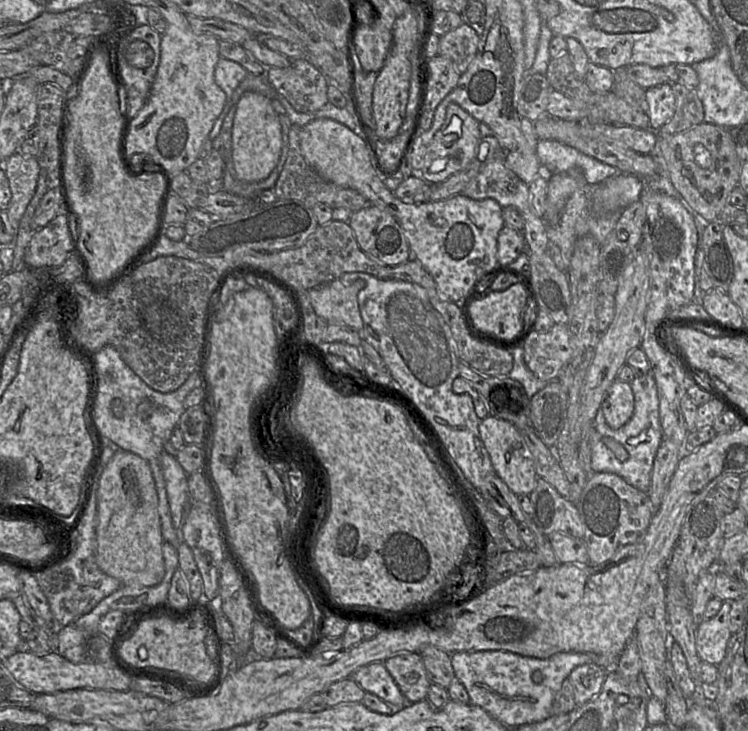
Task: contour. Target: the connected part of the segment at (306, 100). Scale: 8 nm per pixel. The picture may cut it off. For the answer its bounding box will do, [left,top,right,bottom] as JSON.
[266,59,330,112]

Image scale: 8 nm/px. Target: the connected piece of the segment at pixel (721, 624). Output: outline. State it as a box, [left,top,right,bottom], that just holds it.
[695,601,731,665]

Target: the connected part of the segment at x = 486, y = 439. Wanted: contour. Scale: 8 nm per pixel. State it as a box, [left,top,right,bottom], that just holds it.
[479,415,538,496]

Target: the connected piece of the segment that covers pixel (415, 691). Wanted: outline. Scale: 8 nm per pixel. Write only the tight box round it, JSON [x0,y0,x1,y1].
[383,652,431,702]

